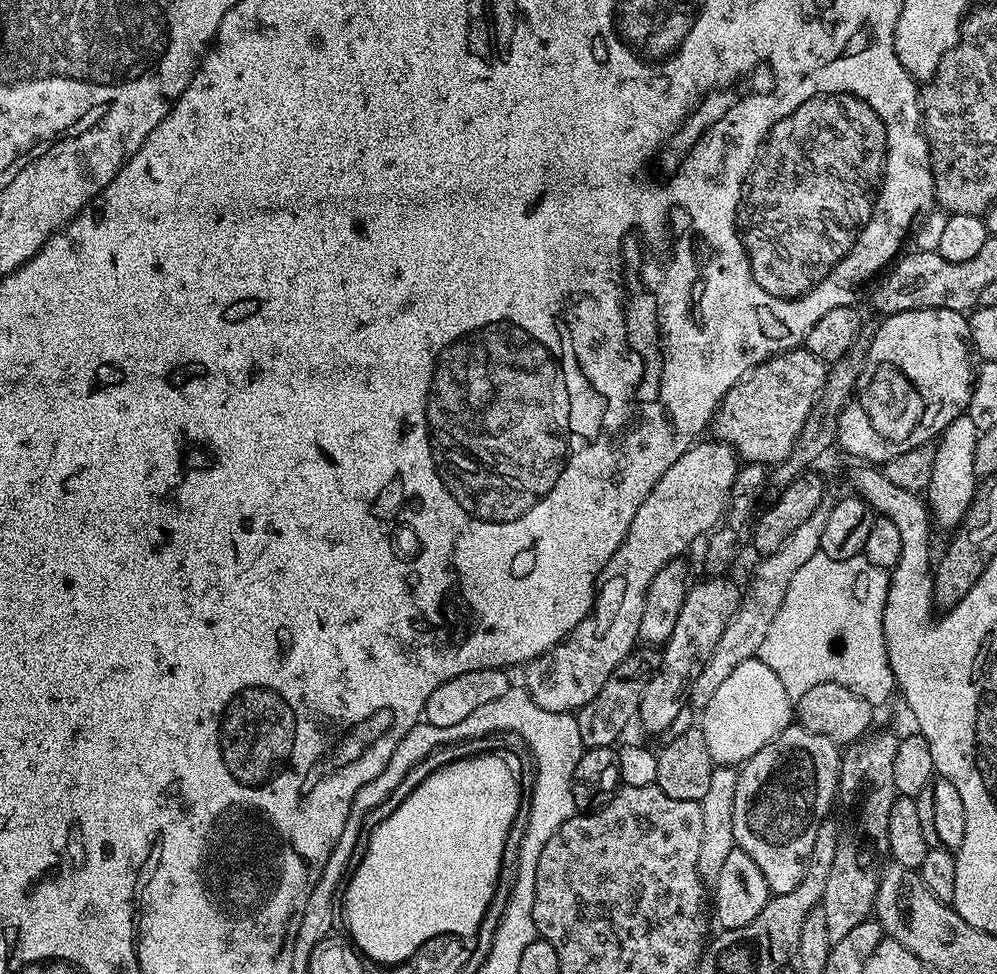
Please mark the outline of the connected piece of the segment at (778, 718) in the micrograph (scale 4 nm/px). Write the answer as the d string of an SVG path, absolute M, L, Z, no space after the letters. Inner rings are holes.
M759 658L742 662L718 686L714 698L702 710L698 727L706 738L710 758L716 766L740 766L762 746L766 746L778 734L782 734L794 720L794 702L786 694L786 686L778 679L778 674L766 666Z

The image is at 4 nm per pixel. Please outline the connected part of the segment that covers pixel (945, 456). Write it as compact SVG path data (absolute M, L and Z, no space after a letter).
M965 414L944 428L935 445L934 474L926 489L926 503L933 521L937 525L941 524L942 527L948 528L947 530L955 529L959 525L977 495L978 477L974 470L974 446L977 435L978 430L974 422Z

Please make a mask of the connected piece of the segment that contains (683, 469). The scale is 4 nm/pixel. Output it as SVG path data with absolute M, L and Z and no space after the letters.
M711 442L693 444L662 478L654 485L654 490L646 494L646 502L638 506L638 514L634 514L634 522L630 522L628 536L614 550L610 562L599 574L599 584L596 590L596 600L592 604L592 611L574 630L569 632L565 640L559 640L546 654L542 654L536 660L528 661L523 669L523 687L530 698L542 710L554 710L555 712L580 711L602 686L606 686L606 678L610 678L616 672L616 667L629 656L637 647L640 639L640 627L642 626L642 610L646 606L646 592L650 590L652 579L658 570L665 568L672 560L679 560L685 554L684 551L695 542L696 539L707 537L712 529L720 523L724 509L728 506L728 492L734 486L734 478L738 467L736 451L729 444Z

